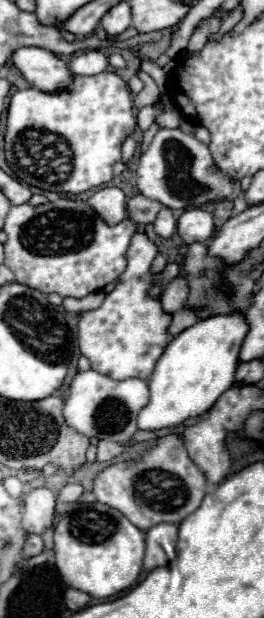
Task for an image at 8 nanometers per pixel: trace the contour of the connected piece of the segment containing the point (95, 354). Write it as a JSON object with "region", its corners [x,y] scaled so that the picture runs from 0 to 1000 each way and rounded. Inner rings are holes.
{"region":[[[511,375],[481,405],[481,434],[443,450],[428,472],[413,472],[367,502],[299,508],[299,566],[345,586],[345,595],[428,615],[534,612],[557,615],[648,553],[640,528],[655,511],[617,502],[602,482],[572,482],[564,469],[595,456],[572,440],[595,414],[595,395],[549,379]]]}

